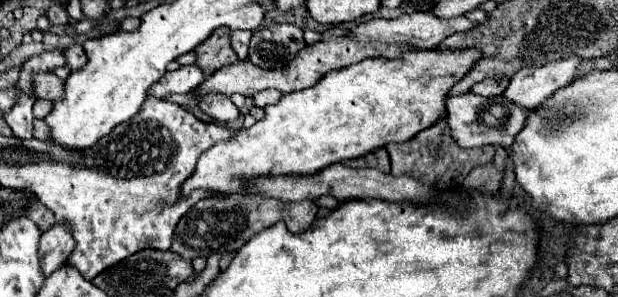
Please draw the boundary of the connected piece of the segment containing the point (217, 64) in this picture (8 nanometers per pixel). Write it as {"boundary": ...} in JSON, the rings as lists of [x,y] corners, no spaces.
{"boundary":[[[220,27],[216,29],[208,39],[204,39],[204,43],[200,43],[196,47],[196,67],[204,67],[204,71],[208,71],[208,77],[218,71],[220,67],[232,65],[238,61],[236,53],[230,47],[230,29],[228,27]]]}

